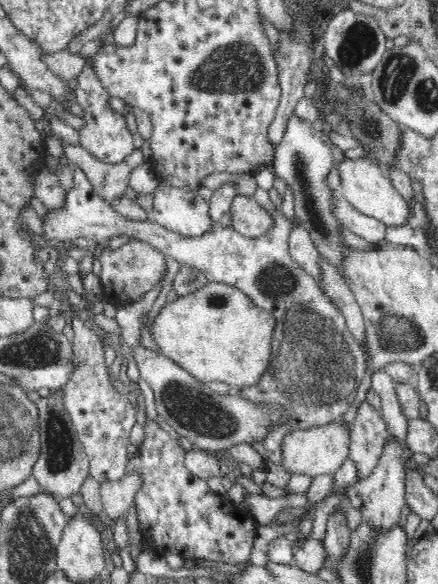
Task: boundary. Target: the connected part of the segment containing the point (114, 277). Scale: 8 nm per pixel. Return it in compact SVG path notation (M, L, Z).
M139 239L128 241L124 245L111 247L99 257L101 262L100 279L102 285L102 297L109 303L129 304L138 298L142 298L149 291L159 291L160 283L164 279L166 271L165 256L153 245Z

